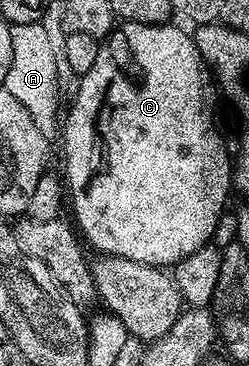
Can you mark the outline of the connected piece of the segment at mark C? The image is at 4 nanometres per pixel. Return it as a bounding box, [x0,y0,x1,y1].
[61,21,233,267]

